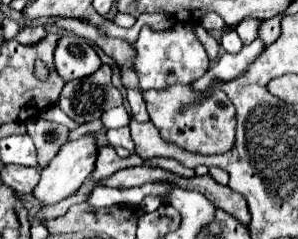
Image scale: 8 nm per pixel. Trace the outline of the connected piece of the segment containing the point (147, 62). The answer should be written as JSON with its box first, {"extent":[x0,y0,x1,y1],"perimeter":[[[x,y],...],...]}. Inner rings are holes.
{"extent":[131,23,209,91],"perimeter":[[[175,23],[171,29],[165,29],[165,31],[153,31],[149,27],[143,27],[139,33],[139,39],[133,43],[133,49],[135,49],[135,59],[131,67],[139,79],[141,91],[147,91],[147,89],[161,91],[175,83],[187,85],[199,79],[209,69],[207,53],[203,45],[195,39],[193,27],[189,23]]]}

